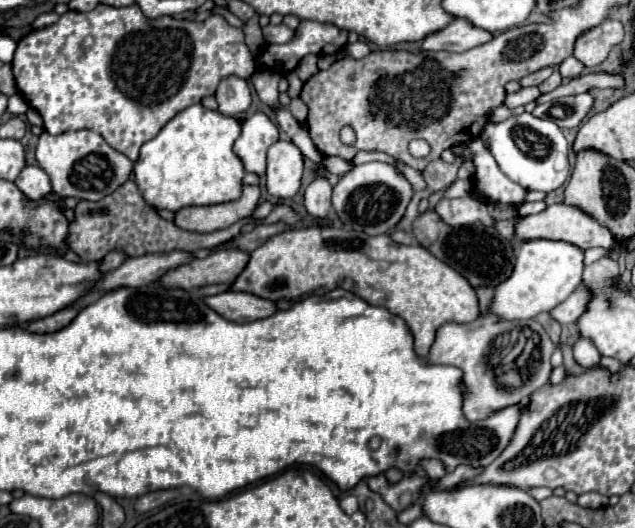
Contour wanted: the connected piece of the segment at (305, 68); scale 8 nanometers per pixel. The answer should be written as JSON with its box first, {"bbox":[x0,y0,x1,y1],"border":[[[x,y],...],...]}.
{"bbox":[296,55,318,81],"border":[[[308,55],[308,57],[304,57],[304,59],[300,61],[298,69],[296,69],[298,77],[302,77],[304,81],[306,81],[308,77],[312,77],[312,75],[318,71],[318,67],[316,67],[316,59],[318,59],[318,57],[314,57],[314,55]]]}

